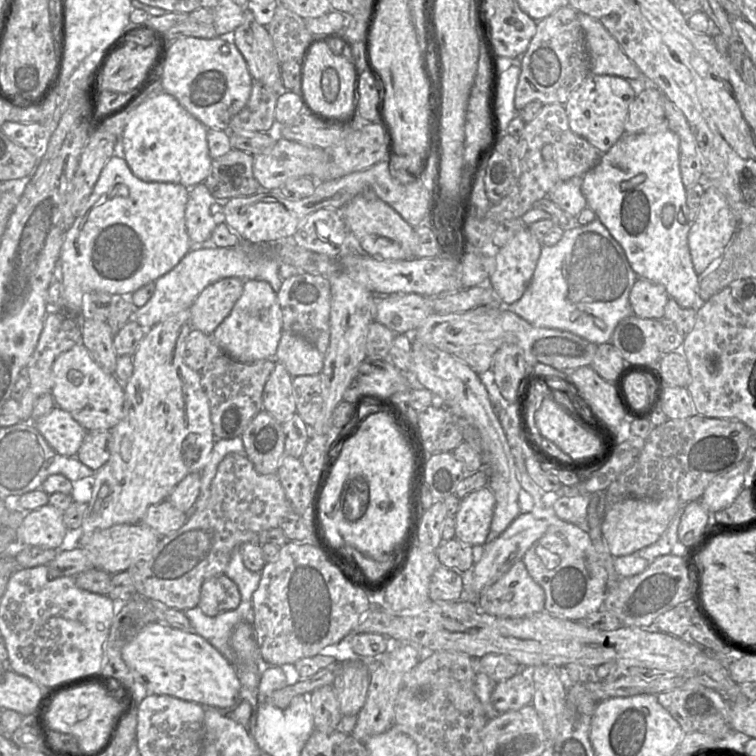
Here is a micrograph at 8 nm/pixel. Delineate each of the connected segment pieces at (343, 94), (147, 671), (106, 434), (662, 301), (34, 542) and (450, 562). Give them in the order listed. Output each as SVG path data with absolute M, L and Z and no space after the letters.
M315 43L308 54L302 78L302 94L306 103L314 111L337 119L349 121L354 115L355 104L355 69L344 56L334 54L327 43Z
M153 622L147 624L141 629L141 631L122 649L122 658L129 669L134 674L136 680L141 682L147 689L148 695L169 695L182 700L196 702L203 705L204 707L216 707L216 708L228 708L235 704L238 699L241 684L236 672L235 666L230 663L226 657L218 651L210 642L204 639L202 636L197 634L195 631L184 631L177 628L173 628L170 625L163 624L160 622Z
M110 430L88 431L76 454L84 465L98 471L110 458L113 435Z
M637 278L629 296L630 305L635 316L644 319L664 318L665 306L670 297L653 282Z
M46 504L24 513L17 530L17 546L40 546L59 550L66 533L63 512Z
M454 538L443 541L436 549L440 566L467 571L477 562L478 549Z

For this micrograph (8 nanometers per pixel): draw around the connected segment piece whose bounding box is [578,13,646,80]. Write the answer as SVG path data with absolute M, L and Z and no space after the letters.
M578 13L589 55L590 73L630 79L644 79L637 66L624 53L619 43L596 19Z

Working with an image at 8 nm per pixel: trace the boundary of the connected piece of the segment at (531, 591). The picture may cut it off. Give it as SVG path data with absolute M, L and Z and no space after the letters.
M519 560L477 598L477 605L498 618L524 618L544 612L545 592Z

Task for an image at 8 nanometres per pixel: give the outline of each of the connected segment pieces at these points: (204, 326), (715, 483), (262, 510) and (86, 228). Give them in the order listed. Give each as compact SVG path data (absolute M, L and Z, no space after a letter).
M222 278L207 286L190 307L193 329L212 335L241 297L244 281Z
M749 454L733 469L714 478L705 489L700 502L710 514L729 507L740 494L745 473L749 469Z
M230 453L226 455L224 459L219 463L216 475L211 482L210 495L205 507L202 509L195 509L192 512L190 512L188 514L187 521L183 524L183 526L180 529L178 529L177 531L169 535L162 536L157 546L149 555L139 559L137 562L132 564L127 569L127 571L129 572L133 580L137 594L144 598L161 601L167 606L171 608L176 608L181 611L198 606L199 600L200 600L200 590L201 590L201 586L203 582L210 577L213 577L225 572L228 566L228 563L230 561L231 555L233 553L233 550L236 547L240 547L242 544L246 542L258 543L260 545L265 544L266 531L268 531L271 528L280 527L282 518L284 518L289 513L289 511L291 511L290 505L286 498L284 489L282 487L282 484L280 482L280 479L277 473L265 474L265 475L259 474L255 470L253 463L248 459L245 453Z
M113 155L104 165L91 195L65 233L59 256L61 307L81 317L86 294L92 291L111 295L132 294L172 270L193 247L185 219L189 190L178 183L144 181L134 175L123 156Z

